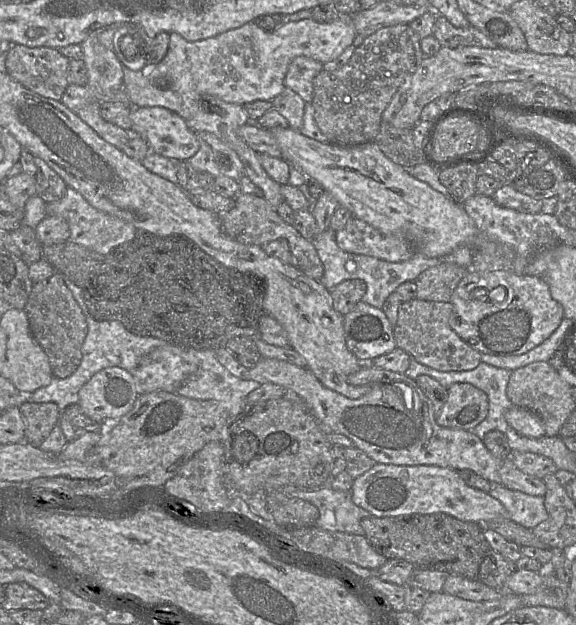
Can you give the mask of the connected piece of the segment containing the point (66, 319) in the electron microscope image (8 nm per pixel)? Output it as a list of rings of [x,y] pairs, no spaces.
[[[55,271],[50,278],[34,283],[24,311],[33,338],[48,357],[53,376],[60,379],[69,377],[81,362],[81,349],[88,332],[88,325],[62,274]]]

